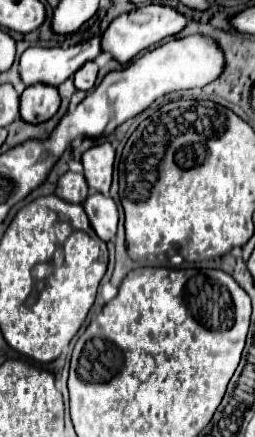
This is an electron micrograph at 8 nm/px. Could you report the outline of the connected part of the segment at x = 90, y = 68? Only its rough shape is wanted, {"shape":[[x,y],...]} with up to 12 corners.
{"shape":[[97,63],[75,73],[75,87],[89,91],[97,79]]}

